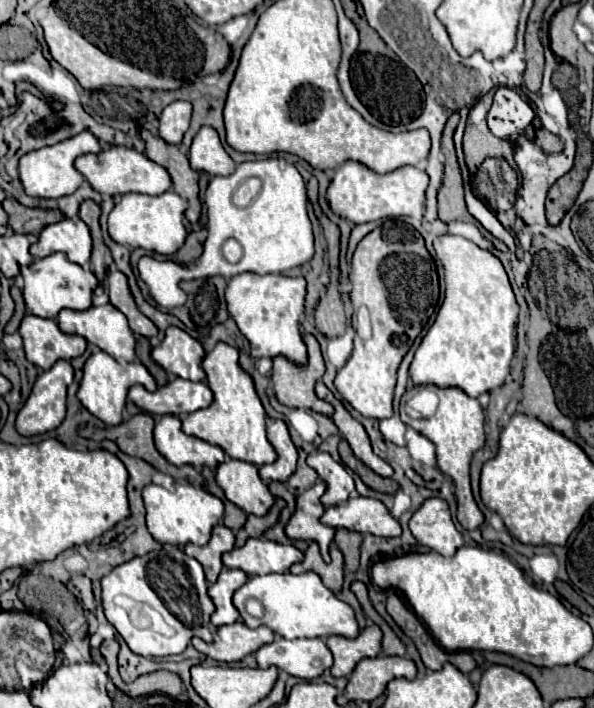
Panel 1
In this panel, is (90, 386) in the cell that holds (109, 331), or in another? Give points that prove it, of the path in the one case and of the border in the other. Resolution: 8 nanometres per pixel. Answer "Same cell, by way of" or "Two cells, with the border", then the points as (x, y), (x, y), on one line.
Two cells, with the border (94, 348), (107, 352), (114, 360), (121, 363), (138, 360)

